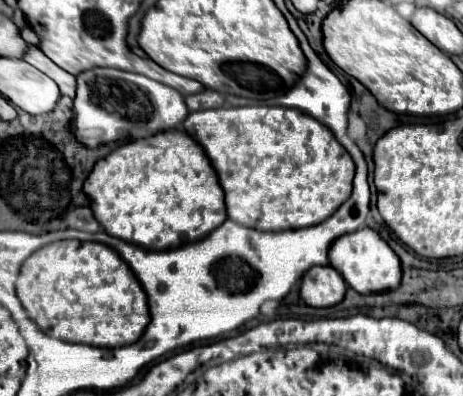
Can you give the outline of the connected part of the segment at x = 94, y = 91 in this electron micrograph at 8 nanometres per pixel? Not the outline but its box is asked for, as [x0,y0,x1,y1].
[72,67,188,149]

